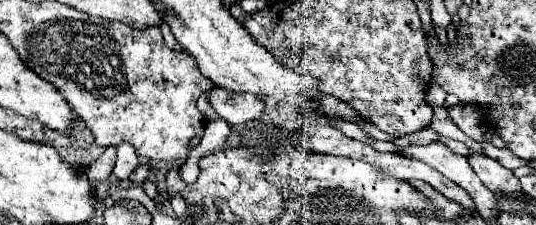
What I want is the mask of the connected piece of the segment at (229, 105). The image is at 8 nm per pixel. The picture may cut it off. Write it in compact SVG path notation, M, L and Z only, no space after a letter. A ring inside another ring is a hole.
M218 86L208 92L208 102L218 112L218 116L232 126L258 120L264 110L264 102L252 94L228 94Z

